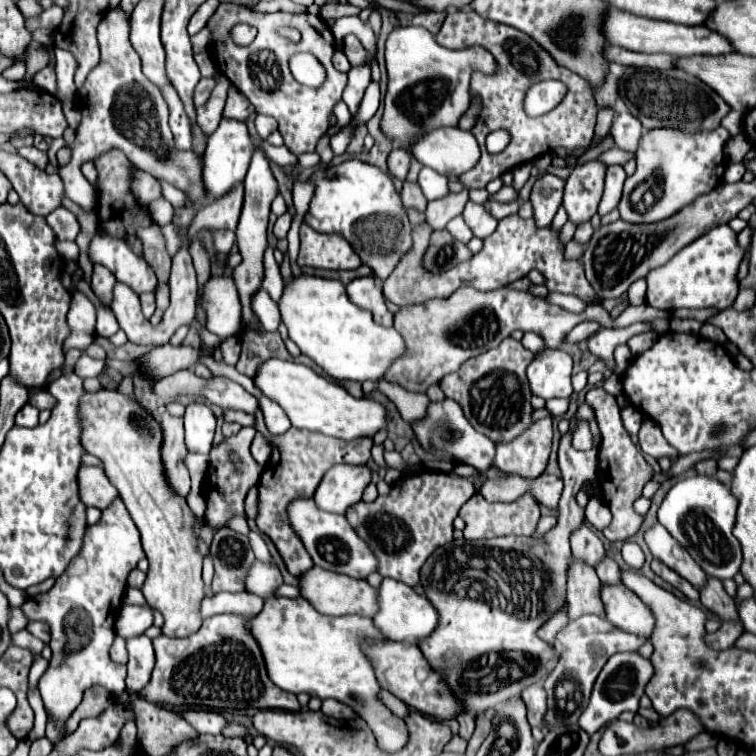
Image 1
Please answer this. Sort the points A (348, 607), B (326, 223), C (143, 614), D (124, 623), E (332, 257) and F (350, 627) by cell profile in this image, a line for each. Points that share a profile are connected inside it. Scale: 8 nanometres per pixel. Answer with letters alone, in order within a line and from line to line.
A
B
C D
E
F

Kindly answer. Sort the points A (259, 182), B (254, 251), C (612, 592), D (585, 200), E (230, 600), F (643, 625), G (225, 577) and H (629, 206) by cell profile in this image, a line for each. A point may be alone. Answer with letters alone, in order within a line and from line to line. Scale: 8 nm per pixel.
A B
C F
D
E
G
H

